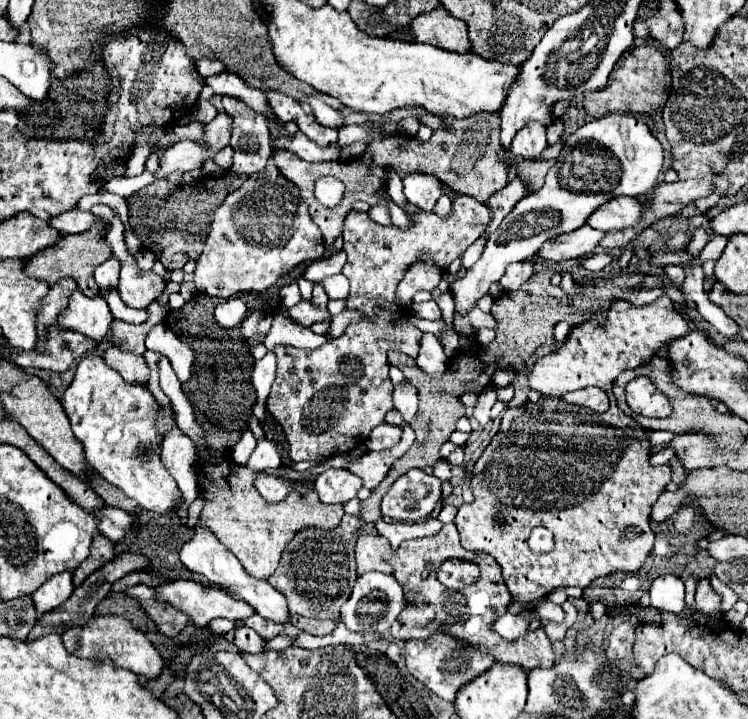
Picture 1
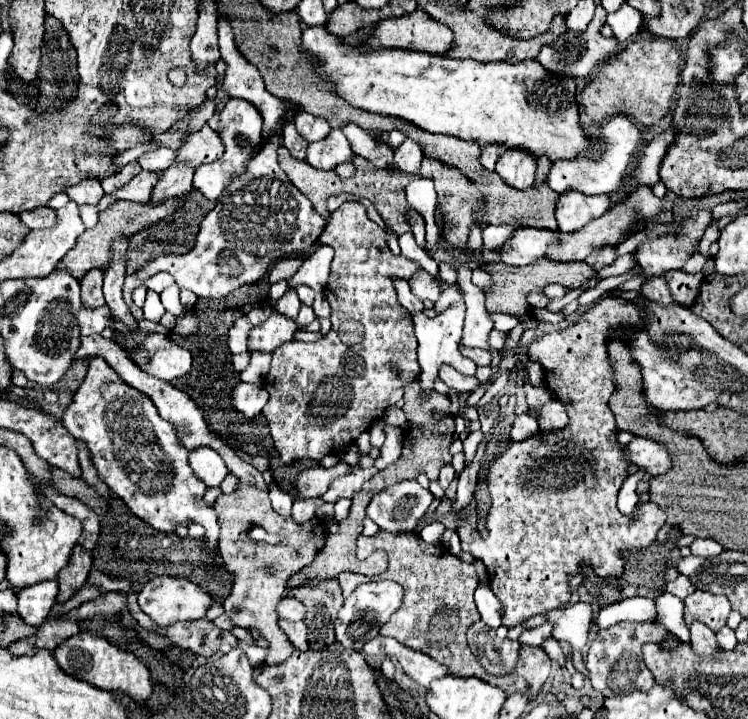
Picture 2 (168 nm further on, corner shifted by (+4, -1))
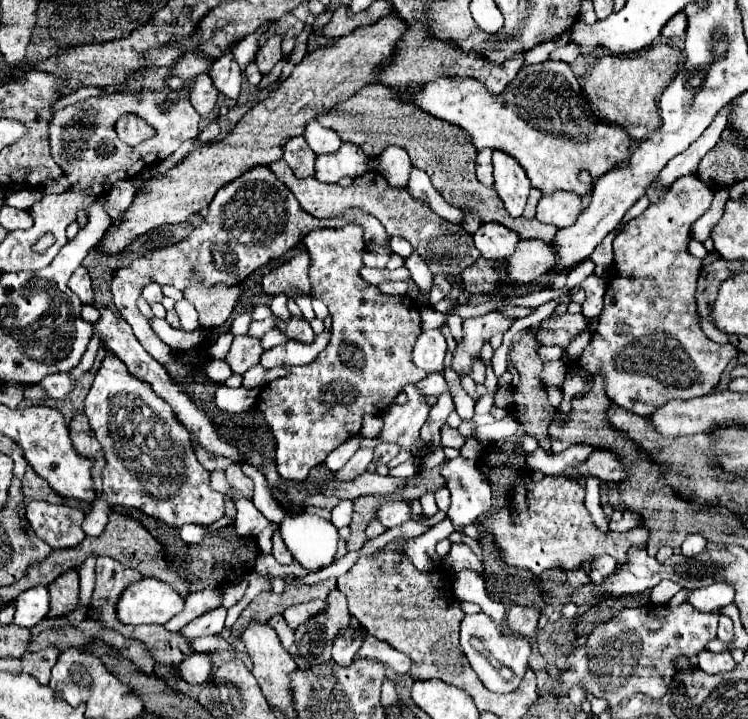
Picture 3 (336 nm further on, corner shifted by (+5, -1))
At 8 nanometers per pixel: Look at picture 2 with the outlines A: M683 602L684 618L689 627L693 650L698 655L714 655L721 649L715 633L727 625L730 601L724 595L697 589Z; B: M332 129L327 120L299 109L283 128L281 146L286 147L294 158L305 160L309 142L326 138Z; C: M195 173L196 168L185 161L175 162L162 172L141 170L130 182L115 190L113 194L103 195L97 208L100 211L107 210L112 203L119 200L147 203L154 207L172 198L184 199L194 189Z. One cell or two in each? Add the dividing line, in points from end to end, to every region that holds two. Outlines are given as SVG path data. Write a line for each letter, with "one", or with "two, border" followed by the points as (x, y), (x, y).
A: two, border (689, 627), (695, 620), (699, 620), (715, 632)
B: two, border (292, 120), (295, 130), (308, 143)
C: two, border (162, 172), (153, 186), (147, 202)

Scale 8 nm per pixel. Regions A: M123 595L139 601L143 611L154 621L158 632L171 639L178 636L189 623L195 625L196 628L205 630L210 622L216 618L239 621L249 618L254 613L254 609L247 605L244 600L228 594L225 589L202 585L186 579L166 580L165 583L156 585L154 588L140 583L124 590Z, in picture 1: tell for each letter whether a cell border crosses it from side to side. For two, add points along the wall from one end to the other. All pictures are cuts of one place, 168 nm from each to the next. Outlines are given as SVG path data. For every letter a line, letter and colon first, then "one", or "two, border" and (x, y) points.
A: two, border (153, 588), (154, 597), (157, 600), (161, 603), (168, 603), (183, 612), (190, 622)

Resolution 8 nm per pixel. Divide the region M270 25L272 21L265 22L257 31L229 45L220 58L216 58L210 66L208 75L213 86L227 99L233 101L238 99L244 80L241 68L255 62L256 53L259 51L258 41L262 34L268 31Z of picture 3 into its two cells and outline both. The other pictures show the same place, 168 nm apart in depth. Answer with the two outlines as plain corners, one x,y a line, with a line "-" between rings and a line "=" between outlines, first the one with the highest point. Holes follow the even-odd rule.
272,21
265,22
258,28
257,31
251,33
245,38
238,41
233,49
233,58
235,58
235,62
239,64
239,67
244,67
249,63
255,62
256,53
259,51
258,49
258,41
262,34
265,34
272,25
=
238,41
227,47
220,58
216,58
210,66
208,75
211,78
213,86
218,92
224,94
227,99
236,101
240,95
241,84
244,75
239,64
233,58
233,49

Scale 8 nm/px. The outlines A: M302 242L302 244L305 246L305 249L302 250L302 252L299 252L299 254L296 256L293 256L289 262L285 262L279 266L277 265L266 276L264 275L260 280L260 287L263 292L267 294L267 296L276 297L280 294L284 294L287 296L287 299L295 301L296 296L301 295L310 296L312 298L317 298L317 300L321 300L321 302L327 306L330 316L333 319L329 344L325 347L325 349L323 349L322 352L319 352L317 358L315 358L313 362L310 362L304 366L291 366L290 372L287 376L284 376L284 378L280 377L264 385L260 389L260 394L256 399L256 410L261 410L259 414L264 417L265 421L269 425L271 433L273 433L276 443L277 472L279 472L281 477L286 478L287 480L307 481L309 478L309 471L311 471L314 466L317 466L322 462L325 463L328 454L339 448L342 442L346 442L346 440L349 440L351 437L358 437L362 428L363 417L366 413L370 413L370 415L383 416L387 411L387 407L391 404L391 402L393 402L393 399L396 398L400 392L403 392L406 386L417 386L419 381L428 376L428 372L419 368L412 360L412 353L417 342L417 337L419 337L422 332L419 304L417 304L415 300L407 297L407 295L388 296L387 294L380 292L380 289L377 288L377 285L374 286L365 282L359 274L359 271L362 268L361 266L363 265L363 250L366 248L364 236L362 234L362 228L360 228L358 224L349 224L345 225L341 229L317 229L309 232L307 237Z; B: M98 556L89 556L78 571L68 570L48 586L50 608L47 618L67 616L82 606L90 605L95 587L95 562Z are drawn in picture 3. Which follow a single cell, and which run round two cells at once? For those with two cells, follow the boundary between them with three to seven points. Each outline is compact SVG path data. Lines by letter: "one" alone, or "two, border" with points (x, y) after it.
A: two, border (305, 248), (309, 258), (307, 275), (310, 284), (310, 295)
B: two, border (78, 571), (79, 588), (78, 605)

